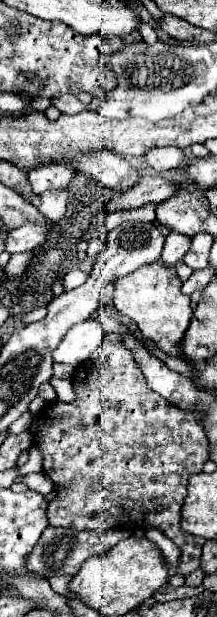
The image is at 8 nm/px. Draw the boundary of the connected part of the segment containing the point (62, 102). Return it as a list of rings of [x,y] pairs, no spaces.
[[[62,95],[62,97],[56,97],[52,99],[52,105],[60,111],[60,113],[78,113],[78,111],[84,111],[84,109],[90,109],[90,105],[84,105],[82,101],[76,99],[76,95]]]

